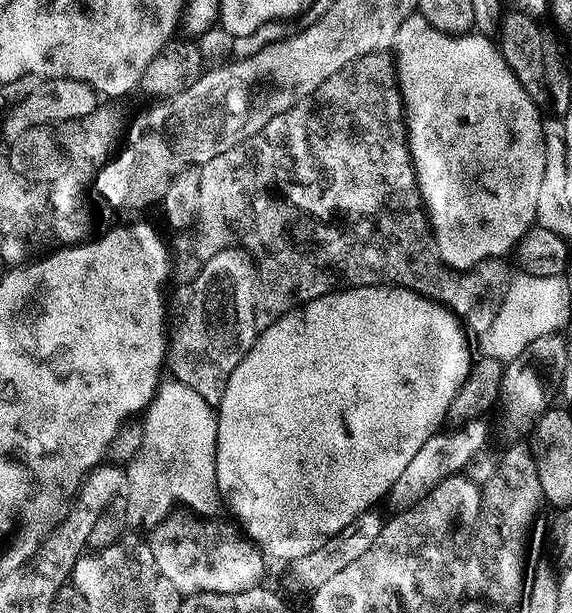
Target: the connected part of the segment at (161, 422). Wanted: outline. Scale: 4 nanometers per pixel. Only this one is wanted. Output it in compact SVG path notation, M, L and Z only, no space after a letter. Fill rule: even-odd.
M161 380L142 413L140 446L126 465L126 497L132 509L148 509L160 500L181 501L196 515L212 515L222 505L216 487L216 409L186 383Z

